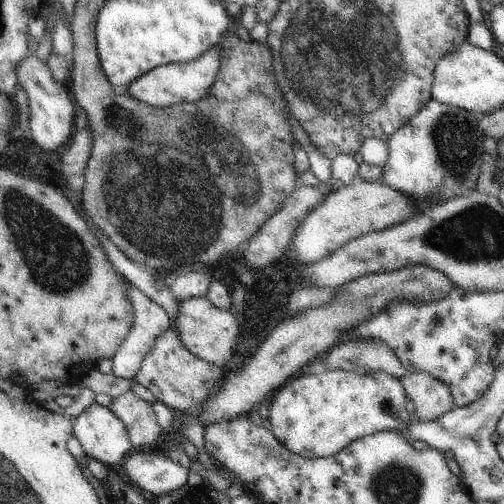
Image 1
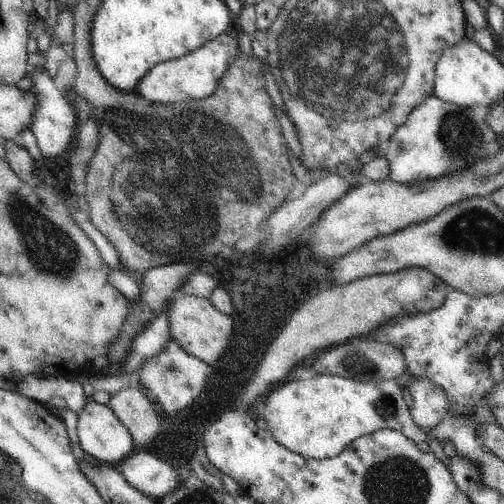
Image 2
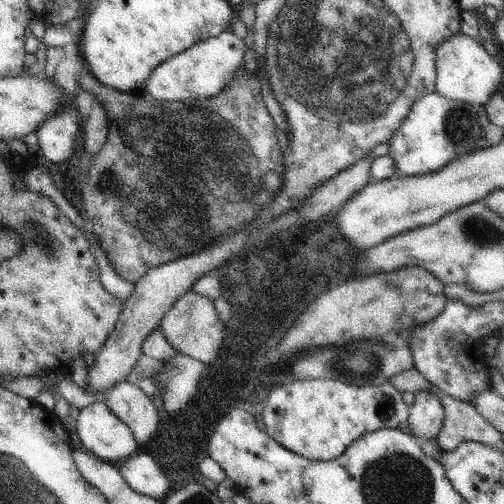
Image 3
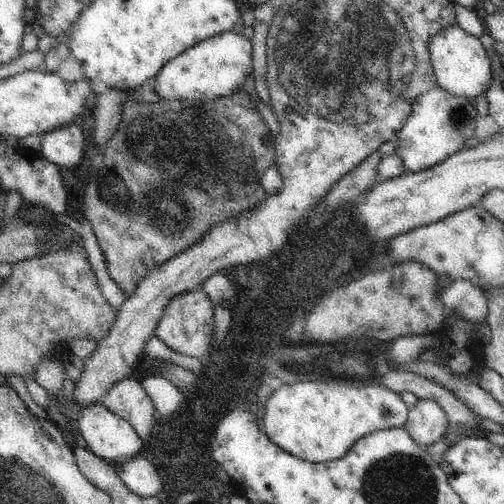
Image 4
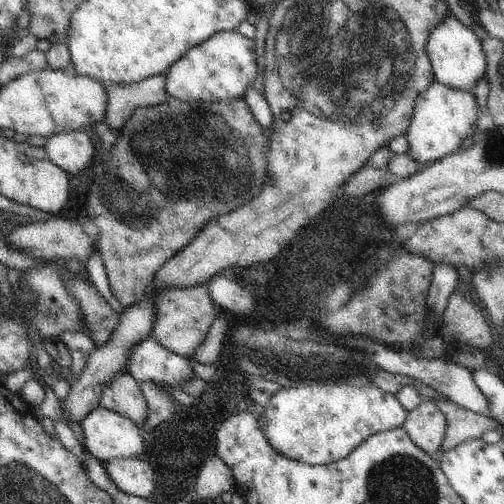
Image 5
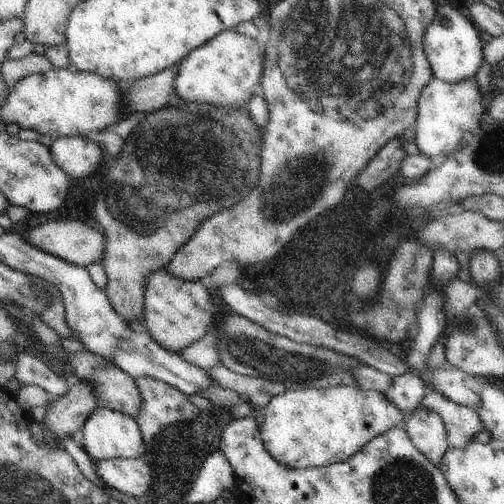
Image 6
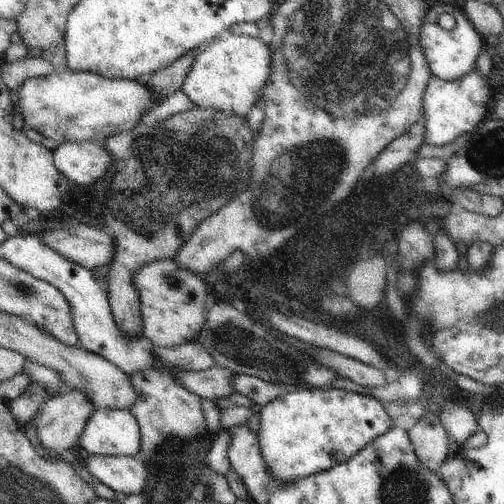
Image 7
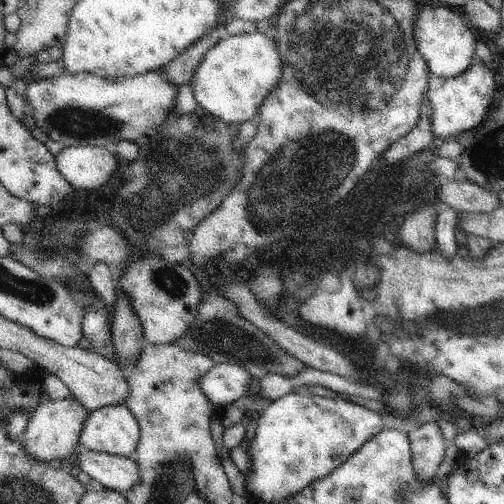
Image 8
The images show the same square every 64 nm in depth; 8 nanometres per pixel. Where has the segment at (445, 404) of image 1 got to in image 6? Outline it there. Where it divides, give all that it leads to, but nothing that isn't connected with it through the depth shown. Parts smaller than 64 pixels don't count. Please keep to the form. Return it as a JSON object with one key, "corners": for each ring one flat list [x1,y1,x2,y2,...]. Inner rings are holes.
{"corners":[[417,408,401,424,411,444,427,458,427,462,439,466,447,448,447,432,443,418,435,410]]}

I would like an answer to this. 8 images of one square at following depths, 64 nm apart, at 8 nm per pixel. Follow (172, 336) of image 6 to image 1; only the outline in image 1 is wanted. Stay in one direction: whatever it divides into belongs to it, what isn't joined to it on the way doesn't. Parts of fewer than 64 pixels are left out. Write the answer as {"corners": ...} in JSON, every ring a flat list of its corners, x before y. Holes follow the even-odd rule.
{"corners":[[205,296,203,298,189,298,181,302,179,306,179,316,175,318,175,326,179,330,181,342,199,358,215,364,215,366,225,366,239,342,239,320,231,314,231,310,221,310,213,306]]}

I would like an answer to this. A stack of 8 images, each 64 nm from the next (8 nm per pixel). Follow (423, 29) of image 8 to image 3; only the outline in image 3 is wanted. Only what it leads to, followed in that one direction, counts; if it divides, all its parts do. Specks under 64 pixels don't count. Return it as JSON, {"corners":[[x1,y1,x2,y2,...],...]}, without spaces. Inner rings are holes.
{"corners":[[459,32,453,38,449,38,447,42,443,42,435,54,437,54,435,92,441,94,443,98,453,100,453,102,463,102,463,104,475,102,485,108,489,104,489,100,493,98,493,94,503,90,501,88,501,78,503,78,501,68,493,60,493,56,487,54,487,50,479,44,479,40,473,40]]}

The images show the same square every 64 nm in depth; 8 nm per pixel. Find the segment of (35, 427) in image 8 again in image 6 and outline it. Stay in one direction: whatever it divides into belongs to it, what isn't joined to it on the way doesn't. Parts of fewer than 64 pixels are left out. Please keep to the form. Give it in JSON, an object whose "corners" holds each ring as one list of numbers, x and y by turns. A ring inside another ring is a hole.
{"corners":[[85,378,79,380,75,386,71,386,71,390,63,398,53,400,41,428,47,424,47,428,51,428,59,440,63,436,77,436,79,430,83,428,83,422,95,410,97,410,97,396,93,380]]}

